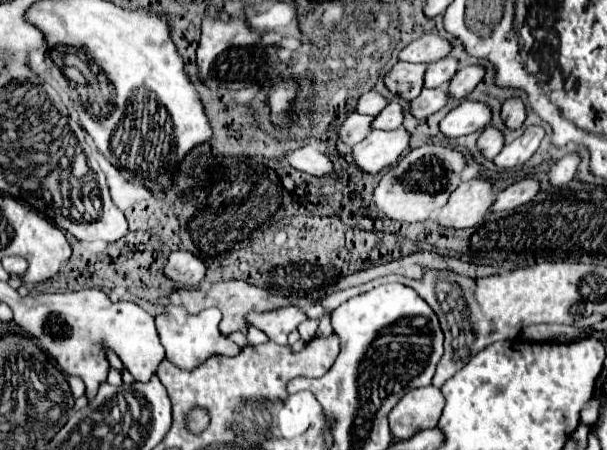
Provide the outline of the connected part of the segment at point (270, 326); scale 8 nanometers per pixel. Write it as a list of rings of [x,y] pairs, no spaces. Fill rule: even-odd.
[[[283,307],[283,309],[277,309],[277,311],[249,313],[245,317],[247,327],[263,329],[265,335],[269,335],[271,341],[281,343],[281,345],[287,345],[287,335],[307,319],[309,317],[301,307]]]

